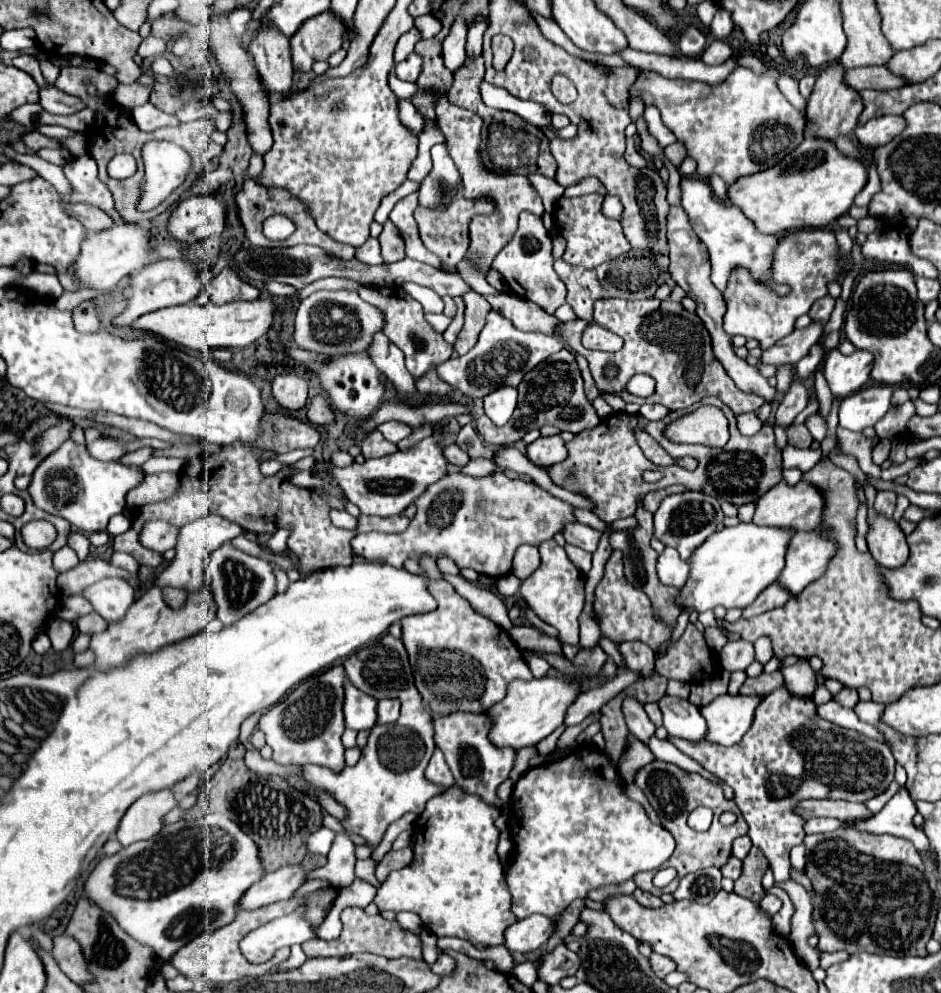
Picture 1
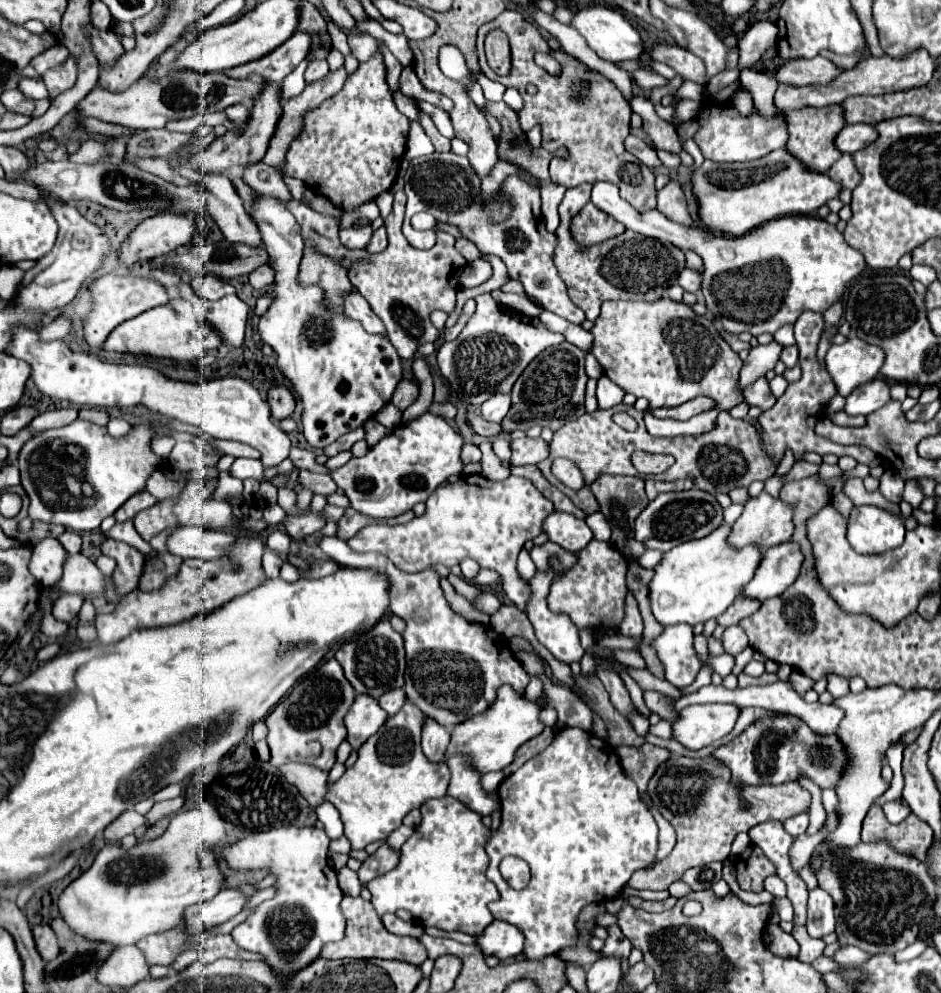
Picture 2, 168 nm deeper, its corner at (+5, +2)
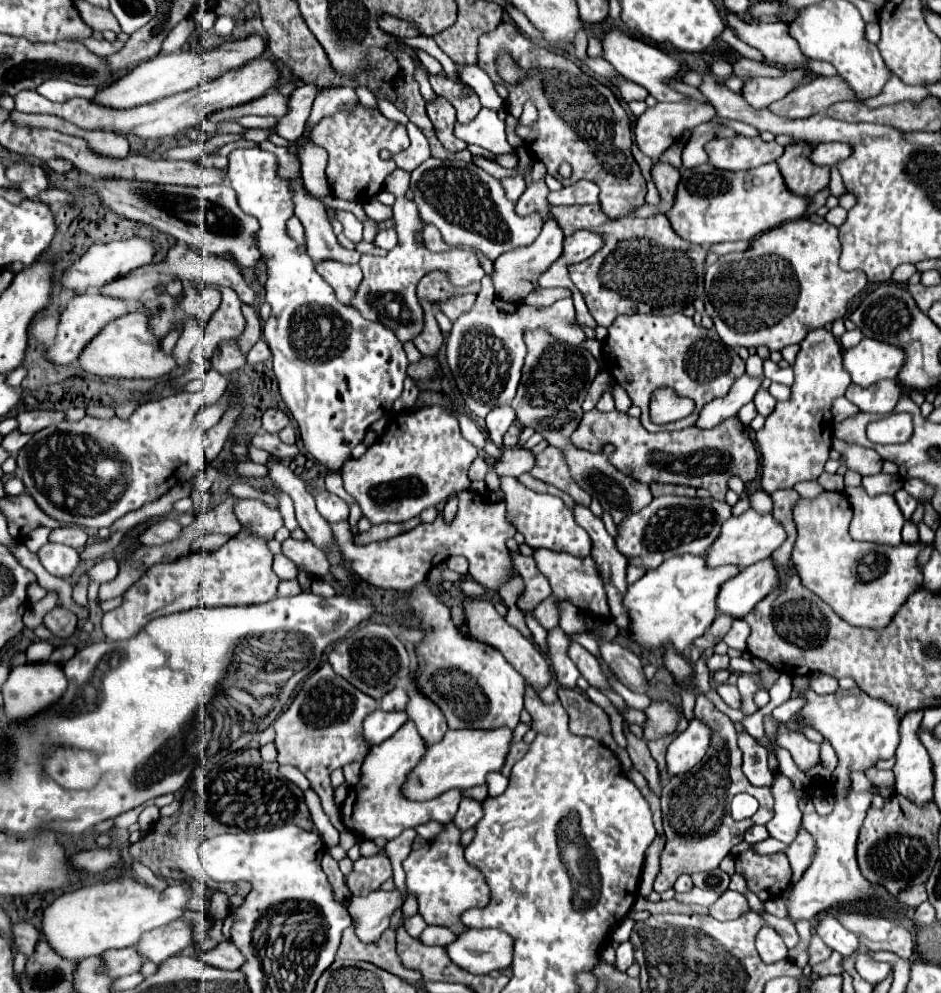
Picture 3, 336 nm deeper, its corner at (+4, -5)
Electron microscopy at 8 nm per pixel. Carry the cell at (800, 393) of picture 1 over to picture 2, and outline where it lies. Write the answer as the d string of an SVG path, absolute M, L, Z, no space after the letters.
M786 346L786 348L782 350L780 360L786 364L786 368L794 368L794 364L798 362L798 348L796 348L796 346Z

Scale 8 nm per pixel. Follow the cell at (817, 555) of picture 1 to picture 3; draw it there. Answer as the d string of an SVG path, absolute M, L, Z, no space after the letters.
M771 559L745 567L719 587L717 609L719 613L743 619L763 595L775 589L775 583L779 583L779 577Z

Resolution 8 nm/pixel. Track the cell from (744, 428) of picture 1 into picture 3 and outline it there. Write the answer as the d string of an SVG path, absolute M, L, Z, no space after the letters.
M753 401L747 403L747 405L743 405L741 411L737 413L737 417L739 417L739 421L741 421L743 425L749 425L749 423L755 419L755 415L757 415L757 409L755 409L755 403L753 403Z

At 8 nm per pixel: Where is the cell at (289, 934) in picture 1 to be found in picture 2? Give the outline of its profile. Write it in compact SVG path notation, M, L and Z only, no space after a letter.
M282 826L246 836L246 840L222 850L232 868L270 868L272 874L278 876L278 894L272 900L262 902L248 920L238 924L232 930L232 938L240 948L262 954L266 962L274 964L278 972L286 972L286 976L304 968L310 960L316 960L326 942L342 940L346 928L340 912L344 894L336 880L326 878L330 872L326 866L328 844L330 838L322 828Z

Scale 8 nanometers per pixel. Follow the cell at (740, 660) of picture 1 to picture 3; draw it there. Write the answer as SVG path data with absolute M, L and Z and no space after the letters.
M735 619L729 633L723 637L723 641L739 651L745 651L745 641L749 637L749 625L743 619Z

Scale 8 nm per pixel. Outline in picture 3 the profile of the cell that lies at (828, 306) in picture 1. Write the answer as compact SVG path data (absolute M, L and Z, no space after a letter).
M825 329L811 331L811 335L803 339L793 365L795 383L791 387L791 401L777 403L763 429L755 433L755 443L761 453L761 487L765 493L771 495L779 489L791 489L799 481L815 481L823 473L833 435L831 403L841 397L851 383L851 377L843 367L841 351L841 343Z

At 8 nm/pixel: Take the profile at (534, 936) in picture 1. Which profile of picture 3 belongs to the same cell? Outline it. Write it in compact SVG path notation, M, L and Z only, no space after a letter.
M469 929L463 931L453 943L449 943L445 947L449 959L459 965L461 969L475 973L475 975L487 975L489 971L501 971L507 969L511 965L511 937L503 931L495 931L495 929Z

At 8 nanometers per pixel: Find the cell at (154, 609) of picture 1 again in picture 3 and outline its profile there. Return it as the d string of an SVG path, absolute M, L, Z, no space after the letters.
M239 499L234 505L234 513L241 523L241 531L217 551L193 551L175 561L155 563L153 567L149 567L145 575L123 593L123 603L117 609L105 613L103 633L107 635L107 639L131 639L151 619L177 611L205 605L241 607L271 601L281 579L271 569L273 553L269 551L267 541L271 541L273 535L283 527L283 517L279 509L273 509L257 499Z

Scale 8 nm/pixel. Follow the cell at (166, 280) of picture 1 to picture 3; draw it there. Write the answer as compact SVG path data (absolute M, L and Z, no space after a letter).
M83 293L83 295L75 295L67 307L59 313L59 327L57 327L57 335L51 347L47 347L45 357L53 363L53 365L71 365L77 361L79 351L87 345L87 339L93 339L95 333L99 333L103 329L103 323L109 323L111 319L117 319L119 315L129 313L131 309L141 309L141 301L135 303L123 303L121 299L107 299L105 295L99 293Z

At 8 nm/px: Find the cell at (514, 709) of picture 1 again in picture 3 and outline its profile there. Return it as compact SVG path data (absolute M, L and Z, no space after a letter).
M507 727L491 729L491 731L479 731L479 729L451 731L449 729L439 743L427 749L419 765L409 771L407 781L401 787L403 795L413 801L425 801L425 799L435 799L437 795L449 789L465 791L469 787L483 785L489 771L501 771L511 747L511 735L513 731Z

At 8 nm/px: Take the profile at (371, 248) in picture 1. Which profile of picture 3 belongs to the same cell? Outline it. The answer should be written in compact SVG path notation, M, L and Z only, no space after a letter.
M333 209L333 217L343 223L343 233L345 233L353 243L357 243L357 241L363 239L363 225L361 225L361 221L359 221L353 213L341 211L341 209Z

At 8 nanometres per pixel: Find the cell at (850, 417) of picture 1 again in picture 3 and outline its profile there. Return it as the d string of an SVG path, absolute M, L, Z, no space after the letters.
M883 379L879 383L875 383L875 387L859 387L855 383L851 383L845 391L845 397L859 407L859 411L865 413L891 413L893 407L899 401L901 395L901 383L895 379Z

